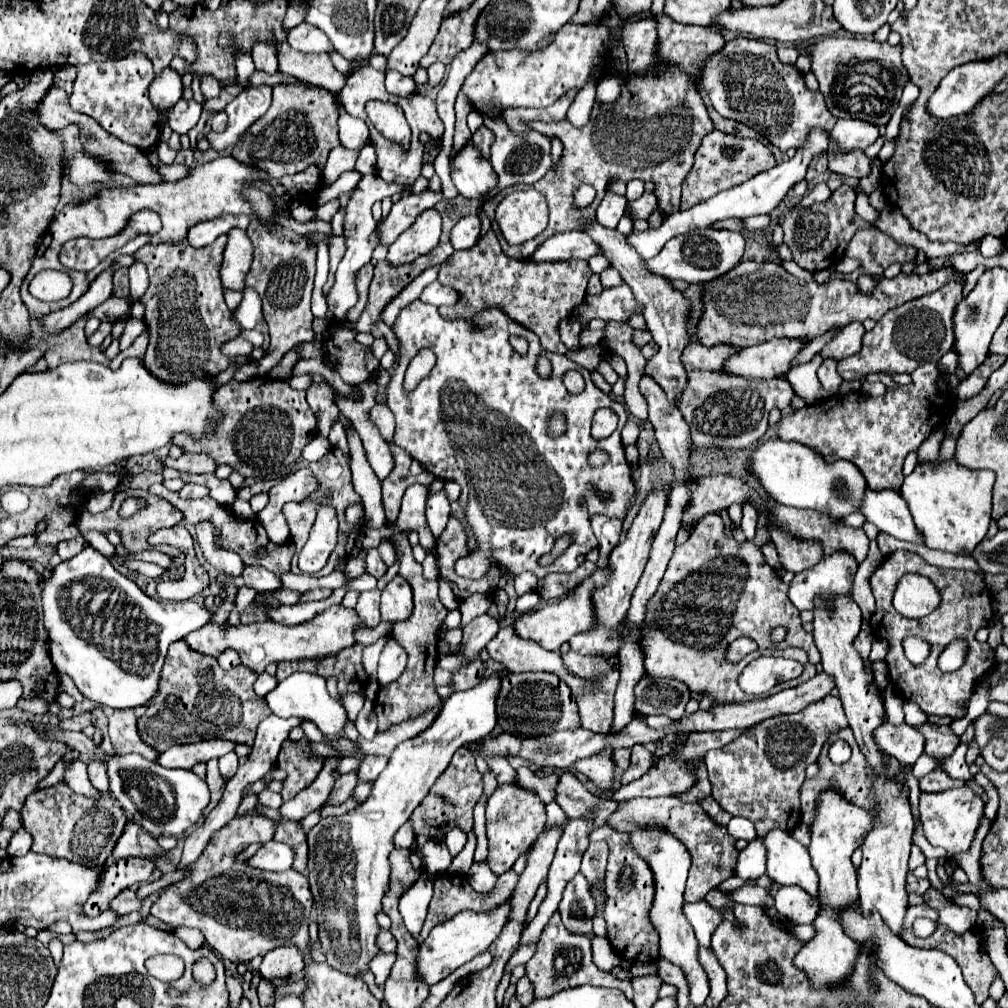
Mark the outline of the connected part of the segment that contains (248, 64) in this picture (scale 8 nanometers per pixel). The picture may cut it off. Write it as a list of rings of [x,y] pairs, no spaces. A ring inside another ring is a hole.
[[[239,52],[239,54],[237,54],[237,64],[235,64],[235,66],[237,66],[237,78],[239,78],[239,84],[241,84],[241,86],[249,86],[249,78],[251,78],[251,74],[255,72],[251,54]]]

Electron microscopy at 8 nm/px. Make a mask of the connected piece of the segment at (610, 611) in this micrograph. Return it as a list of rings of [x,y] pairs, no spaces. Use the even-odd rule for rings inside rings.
[[[661,486],[661,488],[655,488],[649,492],[649,496],[645,498],[645,502],[641,504],[639,508],[639,514],[635,516],[629,532],[627,532],[627,538],[617,544],[617,548],[611,552],[611,558],[609,558],[609,564],[613,566],[613,574],[609,578],[609,582],[599,588],[595,592],[595,600],[593,604],[597,606],[597,628],[593,628],[593,632],[587,632],[587,634],[577,634],[573,636],[573,640],[569,642],[571,644],[571,650],[579,652],[579,654],[593,654],[593,652],[601,652],[601,654],[617,654],[619,650],[619,644],[617,644],[617,638],[613,636],[613,630],[617,628],[617,624],[625,618],[627,610],[629,610],[629,602],[631,602],[631,596],[633,596],[633,590],[643,574],[643,568],[647,564],[647,558],[649,558],[649,550],[651,550],[651,544],[653,544],[653,538],[657,534],[657,528],[661,526],[663,522],[663,514],[665,514],[665,506],[667,506],[667,498],[669,498],[669,486]]]

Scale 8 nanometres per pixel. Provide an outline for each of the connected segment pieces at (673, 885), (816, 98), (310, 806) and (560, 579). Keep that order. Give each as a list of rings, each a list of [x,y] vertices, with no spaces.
[[[651,830],[651,832],[631,832],[633,846],[637,848],[639,856],[645,856],[649,860],[649,866],[653,868],[655,876],[655,902],[651,908],[651,922],[659,930],[661,942],[659,942],[659,958],[669,960],[677,964],[689,984],[689,998],[693,1006],[705,1006],[705,1000],[709,996],[709,978],[699,962],[699,942],[695,938],[693,926],[685,920],[681,906],[683,906],[683,890],[685,890],[685,880],[687,872],[691,866],[691,856],[687,848],[669,836],[667,832]]]
[[[735,38],[727,42],[705,60],[699,72],[699,86],[707,90],[713,108],[723,118],[753,128],[783,152],[801,148],[813,128],[831,132],[837,122],[837,118],[829,114],[821,92],[809,90],[803,74],[795,66],[783,64],[777,58],[777,48],[763,40]]]
[[[337,756],[327,758],[325,764],[323,764],[323,770],[315,778],[315,782],[309,788],[301,790],[295,798],[283,802],[283,806],[279,808],[281,818],[299,822],[309,812],[313,812],[321,804],[325,804],[325,800],[327,800],[327,796],[329,796],[329,792],[331,792],[331,788],[335,784],[335,770],[337,770],[339,762],[341,762],[341,758],[337,758]]]
[[[585,560],[585,564],[581,564],[581,568],[577,568],[577,572],[571,572],[571,574],[547,574],[543,580],[539,580],[537,594],[543,600],[557,600],[557,598],[565,596],[569,590],[573,590],[579,582],[589,578],[595,570],[597,570],[597,564]]]

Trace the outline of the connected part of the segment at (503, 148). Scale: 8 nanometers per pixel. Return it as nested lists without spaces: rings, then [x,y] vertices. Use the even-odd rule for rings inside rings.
[[[485,118],[485,126],[489,126],[497,136],[495,144],[491,146],[491,164],[493,164],[493,170],[499,174],[497,192],[501,192],[507,186],[521,184],[521,182],[533,184],[551,170],[551,166],[553,166],[553,162],[551,162],[551,140],[547,136],[543,136],[535,130],[531,130],[525,136],[517,136],[507,128],[505,120],[493,120],[493,118]]]

